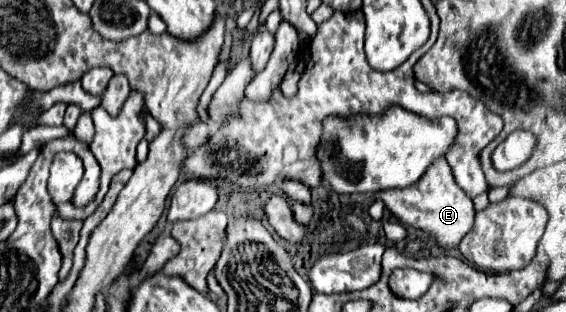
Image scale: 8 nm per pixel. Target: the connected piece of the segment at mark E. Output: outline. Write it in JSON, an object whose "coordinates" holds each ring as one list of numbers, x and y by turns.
{"coordinates":[[438,158,426,174,420,178,420,182,412,184,410,188,404,190,384,190,378,194,386,208,404,224,414,226,434,238,434,242,444,248,452,250,458,248,460,240,472,230,474,224,474,204,472,200,464,194,462,188,456,186,452,170,444,158]]}

